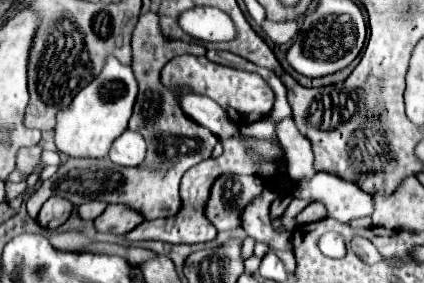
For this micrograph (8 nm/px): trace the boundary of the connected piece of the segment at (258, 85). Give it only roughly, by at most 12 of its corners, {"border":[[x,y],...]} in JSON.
{"border":[[177,56],[161,82],[177,102],[209,96],[235,124],[271,108],[261,76]]}

